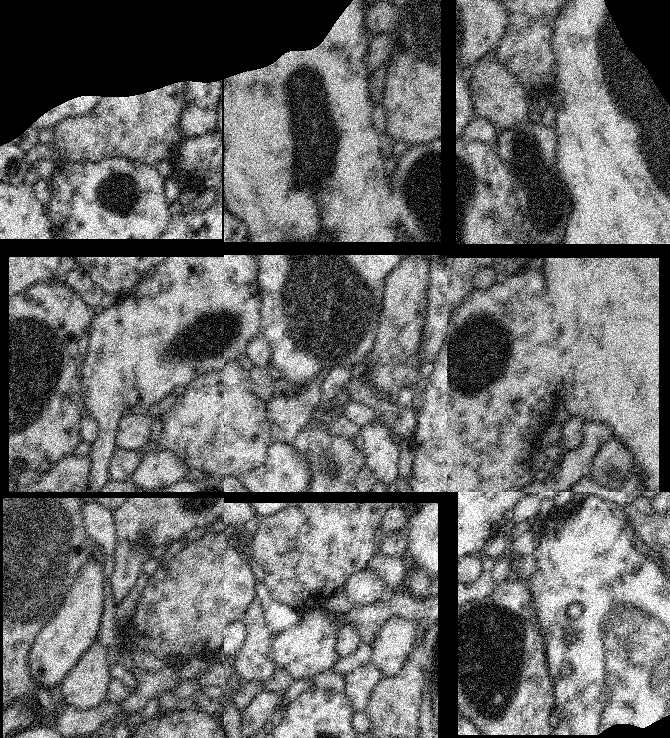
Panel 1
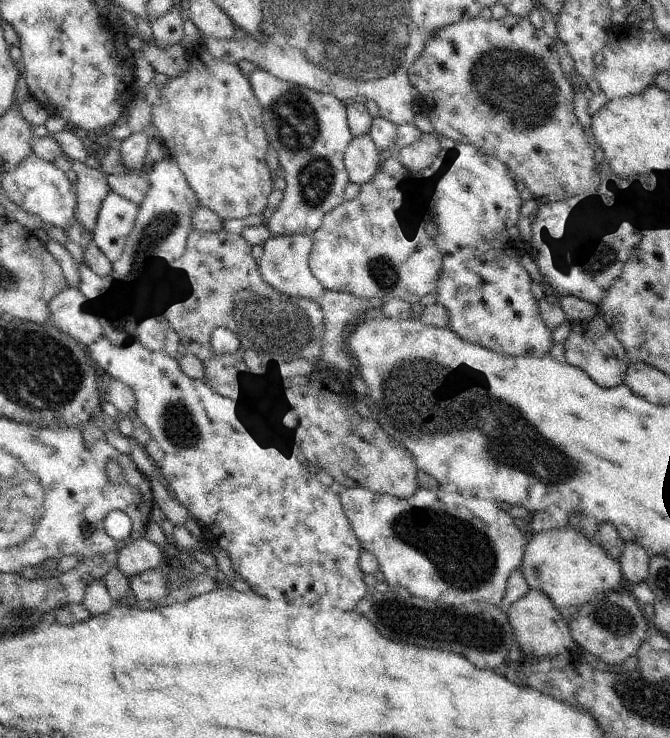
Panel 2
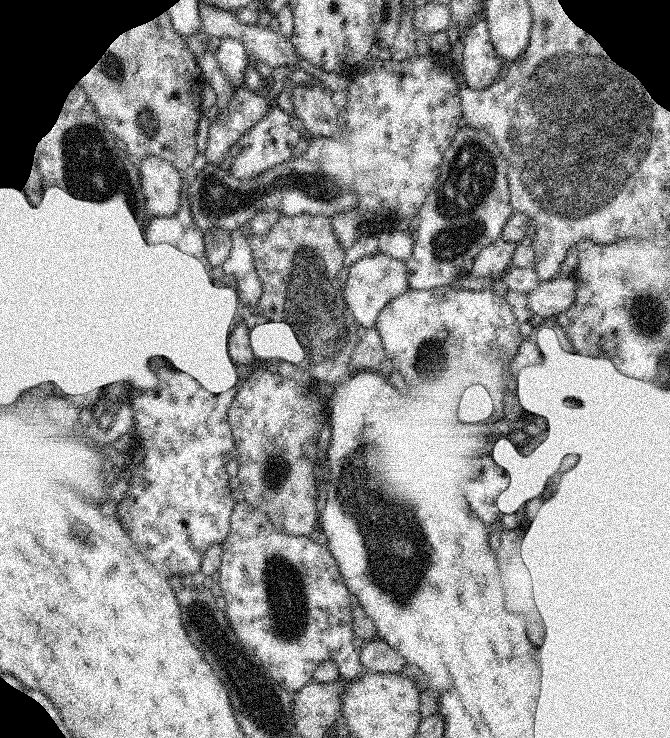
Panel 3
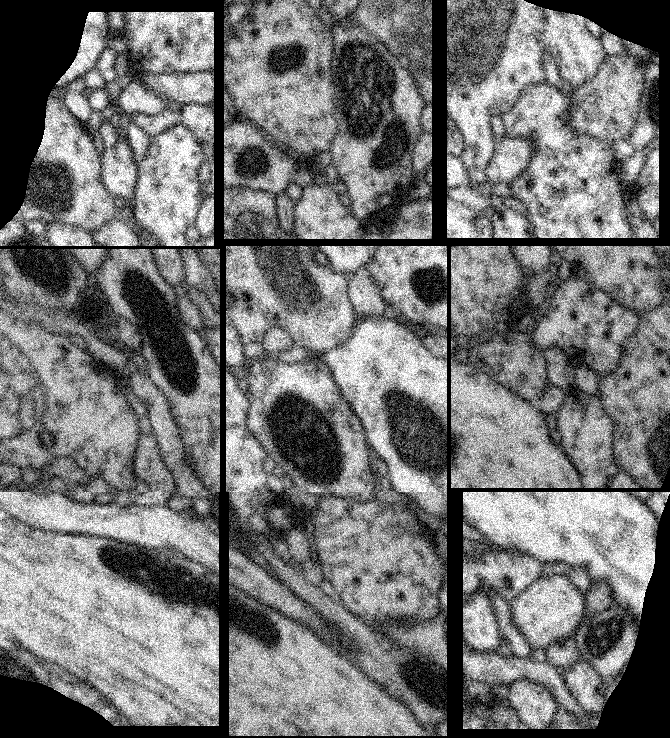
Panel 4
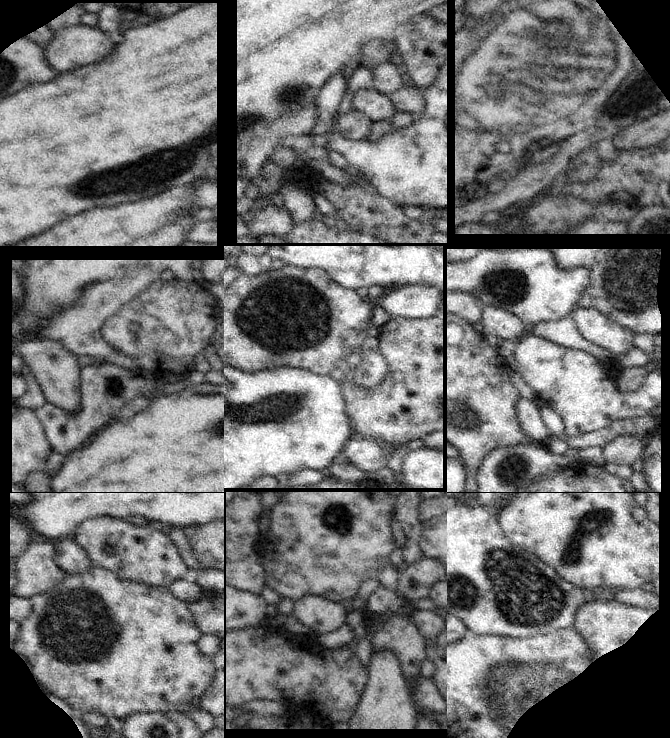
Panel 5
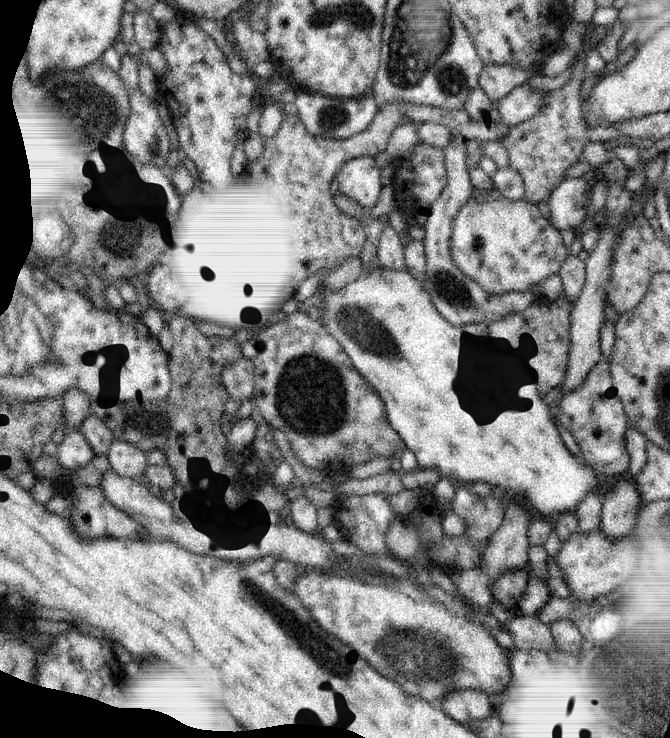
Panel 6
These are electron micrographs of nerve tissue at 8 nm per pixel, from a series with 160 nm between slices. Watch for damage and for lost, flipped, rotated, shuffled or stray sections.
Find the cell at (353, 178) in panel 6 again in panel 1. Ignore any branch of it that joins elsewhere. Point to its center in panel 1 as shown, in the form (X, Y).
(281, 482)

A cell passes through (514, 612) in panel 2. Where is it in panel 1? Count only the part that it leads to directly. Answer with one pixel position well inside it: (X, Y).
(497, 94)

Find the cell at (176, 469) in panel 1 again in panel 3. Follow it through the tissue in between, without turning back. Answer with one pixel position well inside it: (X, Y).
(495, 259)

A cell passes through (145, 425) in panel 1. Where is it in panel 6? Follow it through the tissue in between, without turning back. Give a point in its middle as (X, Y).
(650, 84)

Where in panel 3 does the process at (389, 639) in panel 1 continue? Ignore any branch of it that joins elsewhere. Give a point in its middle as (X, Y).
(162, 182)

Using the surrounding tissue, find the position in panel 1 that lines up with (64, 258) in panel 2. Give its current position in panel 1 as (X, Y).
(356, 696)

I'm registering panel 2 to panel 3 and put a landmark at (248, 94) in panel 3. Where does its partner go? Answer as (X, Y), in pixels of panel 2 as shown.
(70, 196)

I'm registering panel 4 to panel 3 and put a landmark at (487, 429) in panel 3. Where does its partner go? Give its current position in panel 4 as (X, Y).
(499, 325)

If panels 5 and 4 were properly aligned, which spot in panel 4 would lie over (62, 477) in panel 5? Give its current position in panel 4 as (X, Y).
(566, 544)

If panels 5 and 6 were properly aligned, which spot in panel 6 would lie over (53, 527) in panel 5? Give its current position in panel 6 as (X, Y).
(623, 493)

